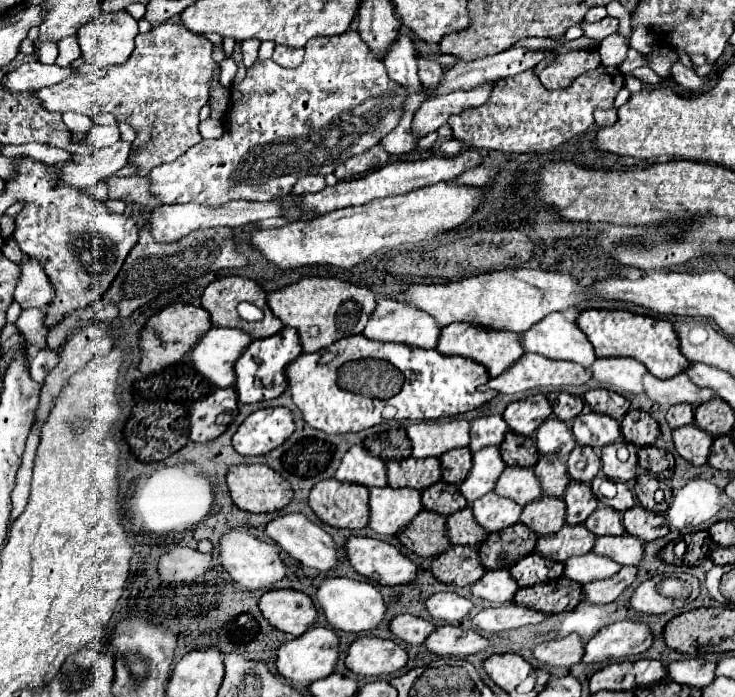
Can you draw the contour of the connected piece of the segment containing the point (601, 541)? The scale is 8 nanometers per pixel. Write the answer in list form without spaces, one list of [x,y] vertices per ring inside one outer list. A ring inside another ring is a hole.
[[[632,535],[620,537],[598,537],[594,553],[610,557],[620,565],[640,565],[644,561],[644,543]]]

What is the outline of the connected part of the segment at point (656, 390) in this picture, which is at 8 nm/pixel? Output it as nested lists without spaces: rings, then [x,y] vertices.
[[[646,373],[644,389],[652,401],[666,405],[666,407],[678,405],[678,403],[682,403],[682,399],[688,399],[690,405],[698,407],[704,401],[710,401],[712,397],[716,397],[712,389],[704,389],[704,387],[698,387],[696,383],[692,383],[686,373],[680,373],[670,379],[658,379],[658,377]]]

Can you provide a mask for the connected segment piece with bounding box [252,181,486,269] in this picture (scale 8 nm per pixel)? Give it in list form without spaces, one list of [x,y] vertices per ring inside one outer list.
[[[454,181],[436,183],[398,197],[384,197],[358,207],[336,209],[312,221],[294,221],[278,229],[258,229],[252,235],[252,245],[280,269],[304,265],[334,265],[350,269],[382,247],[392,249],[402,243],[418,243],[464,225],[480,207],[484,197],[486,191],[482,187]]]

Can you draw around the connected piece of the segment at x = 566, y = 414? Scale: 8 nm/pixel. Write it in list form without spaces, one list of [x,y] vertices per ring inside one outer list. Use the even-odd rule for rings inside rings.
[[[550,393],[548,395],[548,401],[554,409],[554,415],[562,421],[570,421],[574,419],[582,407],[584,407],[584,401],[576,395],[570,395],[570,393]]]

